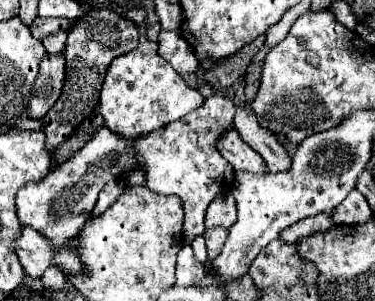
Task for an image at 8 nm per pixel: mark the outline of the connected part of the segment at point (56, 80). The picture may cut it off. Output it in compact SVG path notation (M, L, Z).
M45 55L39 65L39 77L31 87L31 97L27 103L27 115L31 119L41 119L55 105L61 95L65 81L65 57L63 55Z

